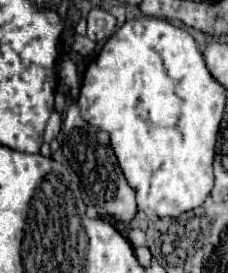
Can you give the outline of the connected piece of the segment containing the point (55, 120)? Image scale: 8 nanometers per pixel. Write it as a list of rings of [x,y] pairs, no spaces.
[[[53,112],[47,122],[47,128],[45,128],[45,142],[51,142],[59,134],[59,128],[61,128],[61,116],[57,112]]]

